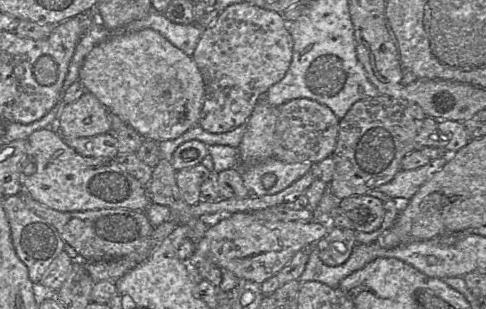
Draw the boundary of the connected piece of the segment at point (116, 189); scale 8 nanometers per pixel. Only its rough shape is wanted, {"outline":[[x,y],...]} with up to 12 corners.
{"outline":[[55,127],[27,138],[26,192],[58,211],[146,211],[147,188]]}

